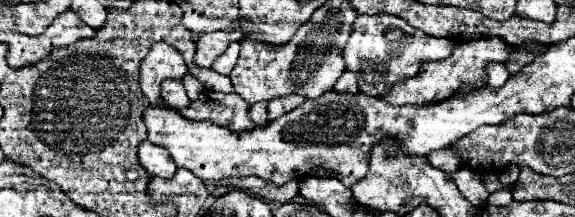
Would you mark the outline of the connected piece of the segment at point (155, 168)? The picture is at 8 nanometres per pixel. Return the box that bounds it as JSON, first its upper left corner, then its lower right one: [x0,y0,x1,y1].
[139,141,177,179]

